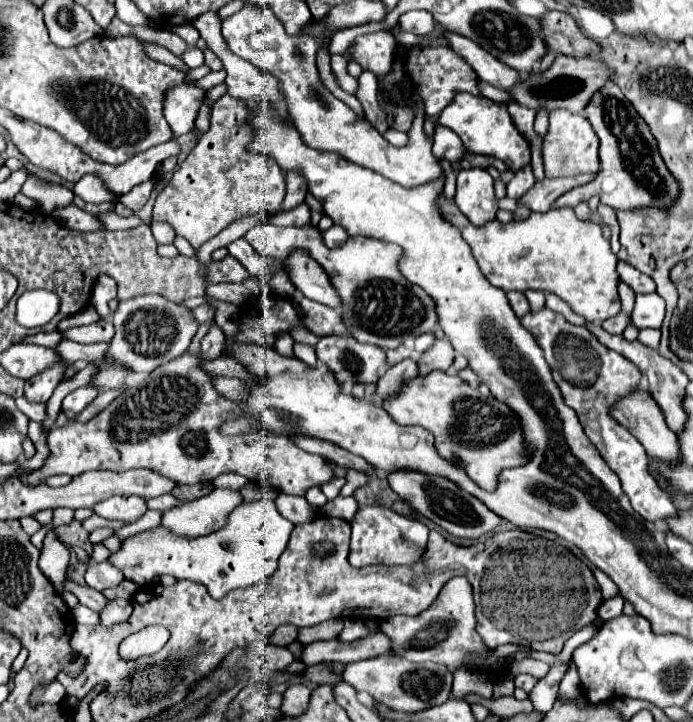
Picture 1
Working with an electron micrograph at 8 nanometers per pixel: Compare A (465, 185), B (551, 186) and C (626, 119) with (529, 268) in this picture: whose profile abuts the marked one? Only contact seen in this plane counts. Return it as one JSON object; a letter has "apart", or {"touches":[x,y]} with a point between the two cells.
{"A":{"touches":[469,218]},"B":{"touches":[543,211]},"C":{"touches":[563,206]}}

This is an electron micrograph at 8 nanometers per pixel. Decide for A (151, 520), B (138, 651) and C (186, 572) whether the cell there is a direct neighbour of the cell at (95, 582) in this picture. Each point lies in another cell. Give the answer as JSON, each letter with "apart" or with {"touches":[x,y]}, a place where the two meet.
{"A":"apart","B":"apart","C":{"touches":[116,568]}}

